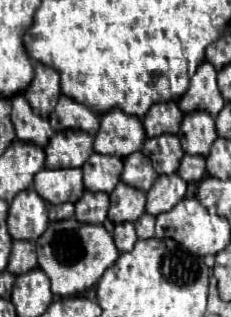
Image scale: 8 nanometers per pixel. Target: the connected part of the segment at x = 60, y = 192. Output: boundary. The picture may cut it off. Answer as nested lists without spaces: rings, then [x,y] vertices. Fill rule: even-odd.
[[[43,168],[41,172],[37,172],[33,188],[49,204],[65,204],[65,202],[75,204],[85,190],[83,172],[81,168],[67,168],[67,170]]]

